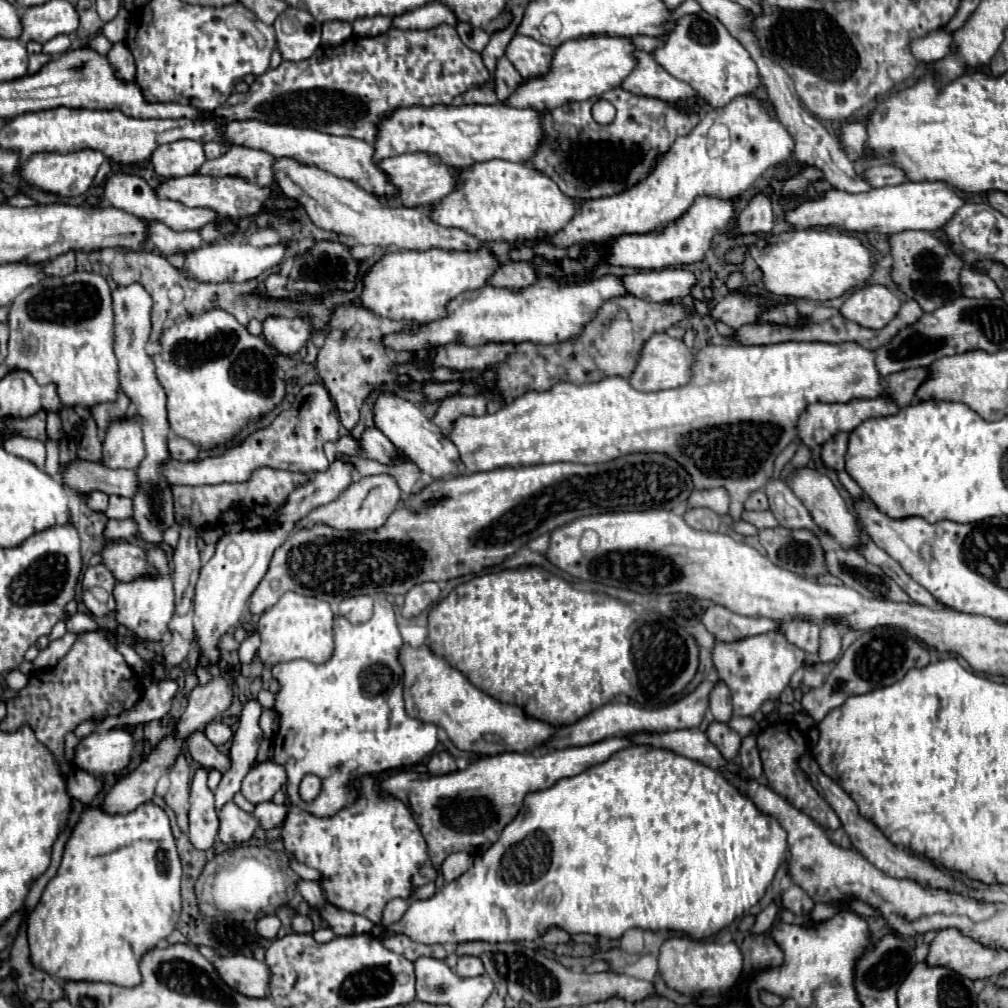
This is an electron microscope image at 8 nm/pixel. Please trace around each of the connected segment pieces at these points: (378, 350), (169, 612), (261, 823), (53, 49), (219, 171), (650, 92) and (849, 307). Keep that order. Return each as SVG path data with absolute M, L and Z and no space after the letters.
M340 305L332 309L330 323L328 323L328 335L324 335L324 343L318 351L316 369L320 377L324 379L324 385L330 393L330 397L336 401L340 421L350 431L358 423L358 411L366 395L380 383L388 383L396 379L396 373L392 371L392 363L404 363L412 359L412 353L394 353L382 347L380 339L386 333L402 331L408 327L416 327L418 323L406 323L406 321L390 321L384 317L374 315L372 311L358 307L358 305Z
M160 547L148 551L148 561L156 565L158 579L134 579L130 583L116 583L114 599L116 599L116 621L132 631L136 637L148 643L158 643L168 633L168 625L176 613L176 599L172 589L172 579L168 573L168 561Z
M266 801L266 803L258 803L256 809L252 811L254 819L258 821L258 827L262 831L270 831L274 829L276 825L280 825L284 819L286 819L286 805L276 805L272 801Z
M58 35L56 39L50 39L48 43L44 43L42 53L44 53L44 55L58 55L58 53L68 51L68 47L70 47L68 35Z
M230 145L222 157L206 159L196 173L214 175L214 177L238 175L262 187L276 181L272 173L272 163L274 157L266 151L244 147L244 145Z
M640 51L640 63L636 63L636 71L632 71L632 75L628 75L620 87L634 95L658 97L682 107L694 105L698 101L696 91L688 83L672 77L646 51Z
M866 285L850 295L840 313L868 329L886 327L898 313L900 299L882 285Z

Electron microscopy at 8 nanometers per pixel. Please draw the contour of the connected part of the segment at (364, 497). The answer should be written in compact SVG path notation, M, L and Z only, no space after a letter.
M374 475L374 477L362 477L360 481L352 483L336 501L318 507L310 513L310 519L314 523L324 523L334 529L342 531L366 531L366 529L378 529L386 523L388 515L392 513L392 505L396 505L400 499L400 489L390 475Z

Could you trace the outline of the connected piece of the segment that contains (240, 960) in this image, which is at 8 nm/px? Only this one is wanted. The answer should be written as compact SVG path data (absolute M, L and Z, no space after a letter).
M234 955L234 957L218 957L216 971L232 989L240 991L248 997L266 997L270 987L272 973L264 961L256 961L252 957Z

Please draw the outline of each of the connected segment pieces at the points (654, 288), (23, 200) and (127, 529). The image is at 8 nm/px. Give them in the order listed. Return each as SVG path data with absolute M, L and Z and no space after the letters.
M678 269L636 271L622 277L626 293L644 301L672 301L684 297L694 281L692 273Z
M16 193L16 195L12 195L12 197L6 197L4 203L6 203L6 205L12 205L12 207L30 207L30 205L38 205L38 201L32 199L30 195L26 195L26 193Z
M110 519L106 523L106 529L102 533L102 537L106 541L132 541L134 539L134 533L136 533L136 525L132 519L122 519L122 521L116 521L116 519Z

